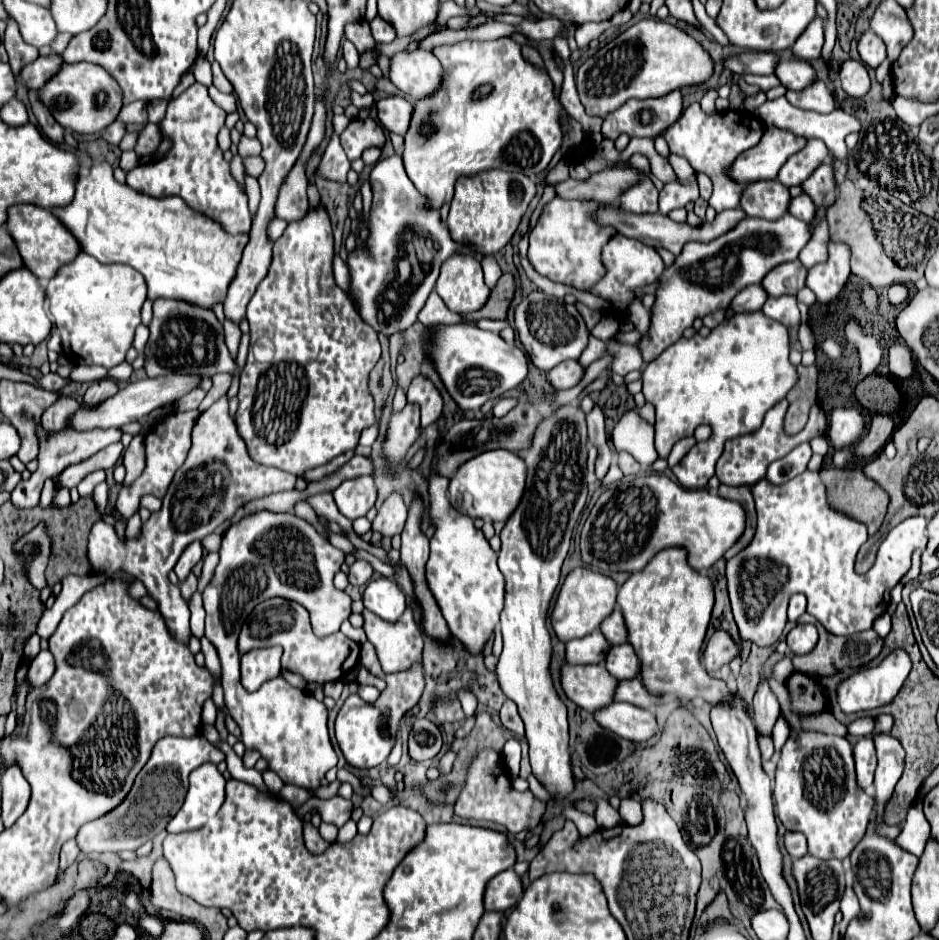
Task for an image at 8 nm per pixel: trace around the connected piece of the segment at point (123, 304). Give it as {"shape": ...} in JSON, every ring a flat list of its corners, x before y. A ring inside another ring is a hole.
{"shape":[[79,253,69,265,63,265,57,271,57,275,49,279,47,299,49,299,51,319,61,335,63,355,73,365,101,365,111,369,125,361,125,355,133,345,135,329,141,323,141,307,147,299,147,287,143,275,131,271,131,267,123,267,119,263,103,265,95,257,87,253]]}

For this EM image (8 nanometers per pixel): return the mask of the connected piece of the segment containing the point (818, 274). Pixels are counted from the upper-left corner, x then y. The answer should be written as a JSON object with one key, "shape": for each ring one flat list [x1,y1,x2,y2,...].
{"shape":[[829,241,827,253,829,255,825,263,817,263,807,271,807,287,817,295,817,301,821,303,835,299,851,275,851,249,847,247,847,243]]}

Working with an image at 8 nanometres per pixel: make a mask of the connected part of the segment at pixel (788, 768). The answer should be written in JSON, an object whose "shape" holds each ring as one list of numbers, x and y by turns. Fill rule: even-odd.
{"shape":[[793,731,781,751,777,779,773,789,777,801,777,817,781,815,781,823,787,831,801,831,807,837,809,855,819,859,845,859,865,835,869,825,869,817,873,811,873,799,859,791,855,783,855,765,853,765,853,749,845,737,823,735,823,733,807,733]]}

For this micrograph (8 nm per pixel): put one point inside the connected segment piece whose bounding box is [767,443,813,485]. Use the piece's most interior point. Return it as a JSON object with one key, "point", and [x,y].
{"point":[794,464]}

